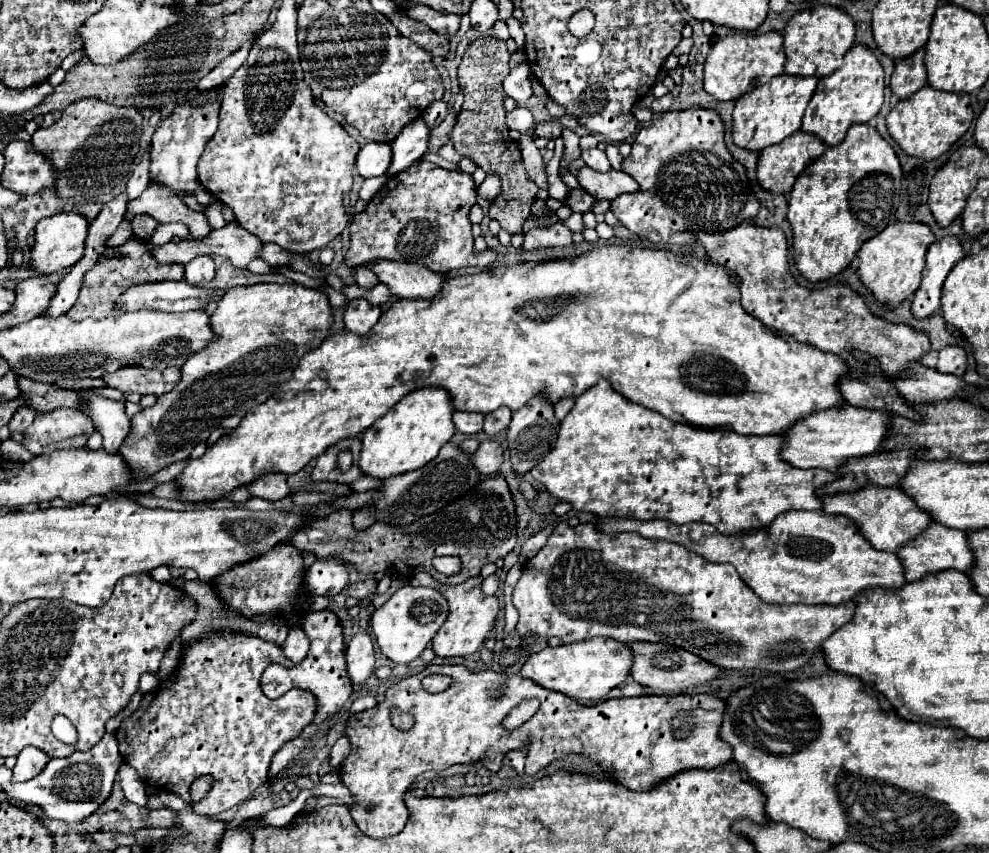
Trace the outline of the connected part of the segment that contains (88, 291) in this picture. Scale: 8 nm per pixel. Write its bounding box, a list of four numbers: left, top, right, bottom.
[67,239,183,319]

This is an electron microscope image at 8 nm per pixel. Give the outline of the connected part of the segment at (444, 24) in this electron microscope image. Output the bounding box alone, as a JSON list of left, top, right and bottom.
[403,5,461,37]

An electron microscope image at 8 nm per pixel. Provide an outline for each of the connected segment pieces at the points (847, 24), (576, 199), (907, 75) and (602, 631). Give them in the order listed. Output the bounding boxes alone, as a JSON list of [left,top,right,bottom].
[[783,7,855,77],[565,189,595,213],[891,49,927,99],[513,521,855,673]]

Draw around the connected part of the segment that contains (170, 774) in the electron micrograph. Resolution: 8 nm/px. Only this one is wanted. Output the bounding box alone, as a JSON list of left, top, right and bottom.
[115,629,317,815]

